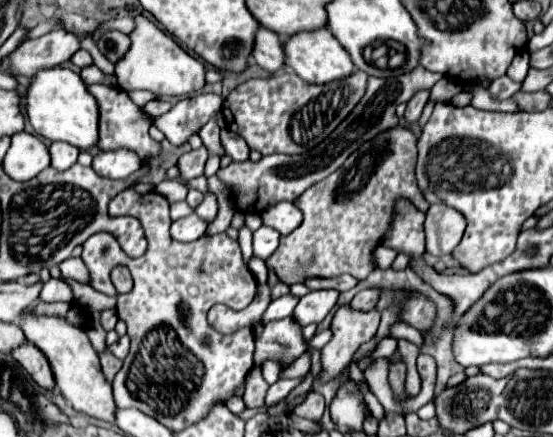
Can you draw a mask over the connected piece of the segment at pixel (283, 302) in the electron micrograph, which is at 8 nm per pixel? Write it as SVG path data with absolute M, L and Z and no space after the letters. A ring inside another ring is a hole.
M287 294L287 296L281 296L280 298L277 298L277 300L273 300L269 308L271 308L273 314L289 314L289 312L297 306L297 302L299 302L297 296Z

